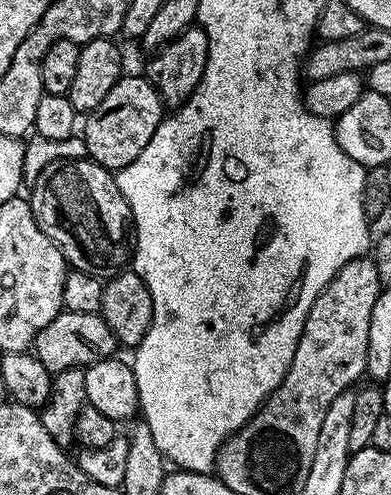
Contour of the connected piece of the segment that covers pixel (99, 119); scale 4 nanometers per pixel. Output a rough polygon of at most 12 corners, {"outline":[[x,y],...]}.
{"outline":[[146,76],[120,77],[82,122],[86,156],[142,157],[164,116]]}

